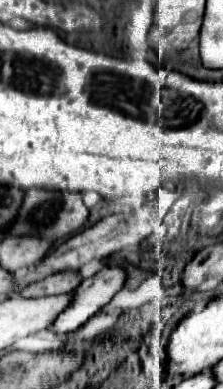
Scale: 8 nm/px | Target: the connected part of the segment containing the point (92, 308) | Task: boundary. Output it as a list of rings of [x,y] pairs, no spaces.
[[[113,265],[103,267],[97,275],[83,279],[83,283],[75,291],[73,303],[67,307],[63,315],[53,323],[57,333],[73,333],[77,331],[91,315],[95,315],[103,305],[107,305],[113,295],[125,283],[125,269]]]

